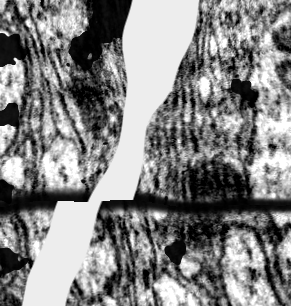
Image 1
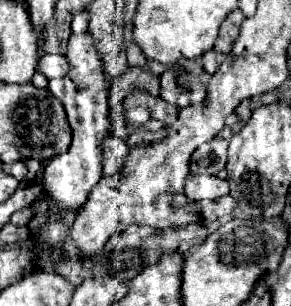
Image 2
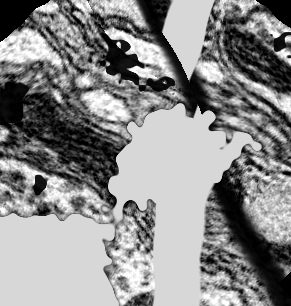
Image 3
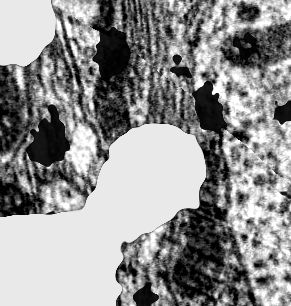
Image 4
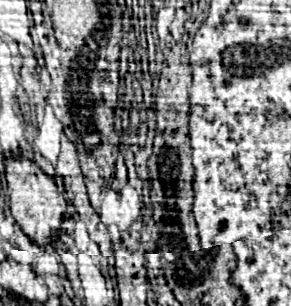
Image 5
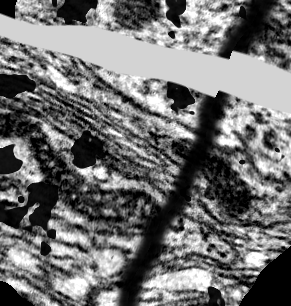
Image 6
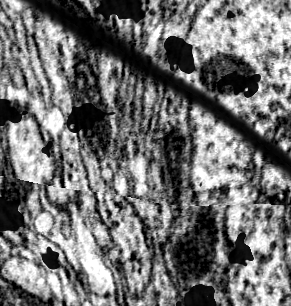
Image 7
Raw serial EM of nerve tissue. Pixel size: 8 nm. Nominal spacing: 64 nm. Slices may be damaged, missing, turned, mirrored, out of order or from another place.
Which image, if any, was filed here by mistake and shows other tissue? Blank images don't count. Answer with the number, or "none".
2

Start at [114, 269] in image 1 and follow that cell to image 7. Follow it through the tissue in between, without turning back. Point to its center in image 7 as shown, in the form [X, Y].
[35, 170]

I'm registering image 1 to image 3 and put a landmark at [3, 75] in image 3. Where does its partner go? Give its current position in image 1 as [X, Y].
[204, 297]

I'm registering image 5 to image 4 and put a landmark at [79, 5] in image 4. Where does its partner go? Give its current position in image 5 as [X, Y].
[79, 16]

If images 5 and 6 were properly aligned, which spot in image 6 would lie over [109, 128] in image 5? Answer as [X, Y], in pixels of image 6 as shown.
[131, 179]

